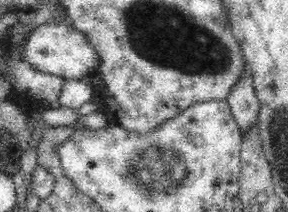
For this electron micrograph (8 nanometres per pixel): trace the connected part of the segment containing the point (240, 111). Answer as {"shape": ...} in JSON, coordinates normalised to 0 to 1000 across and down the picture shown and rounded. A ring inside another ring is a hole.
{"shape":[[[847,340],[833,373],[806,406],[785,472],[837,623],[851,632],[875,594],[899,590],[899,467],[868,340]]]}

